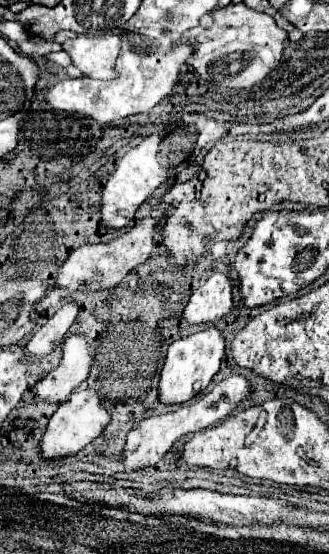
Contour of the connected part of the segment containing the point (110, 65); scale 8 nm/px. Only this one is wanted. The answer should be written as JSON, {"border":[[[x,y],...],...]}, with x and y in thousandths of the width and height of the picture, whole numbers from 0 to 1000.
{"border":[[[237,61],[231,69],[207,69],[188,87],[213,97],[219,116],[243,123],[267,141],[340,144],[353,141],[353,105],[365,94],[365,69],[347,61],[274,65]]]}

